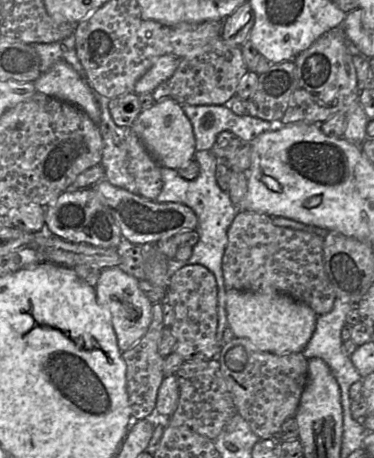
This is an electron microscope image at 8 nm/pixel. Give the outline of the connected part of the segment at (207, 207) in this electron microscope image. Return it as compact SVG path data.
M196 151L195 162L199 166L199 175L192 181L187 181L178 175L177 170L161 167L161 176L163 187L155 201L159 203L180 203L189 207L196 215L198 224L196 232L199 240L192 247L192 254L186 261L177 261L175 259L168 261L168 277L171 278L175 272L187 265L202 265L209 269L215 276L218 288L217 294L217 314L218 324L216 338L223 343L223 332L228 326L226 313L226 289L223 275L223 256L228 244L228 230L239 212L233 204L227 192L221 190L216 181L216 169L218 158L211 151Z

